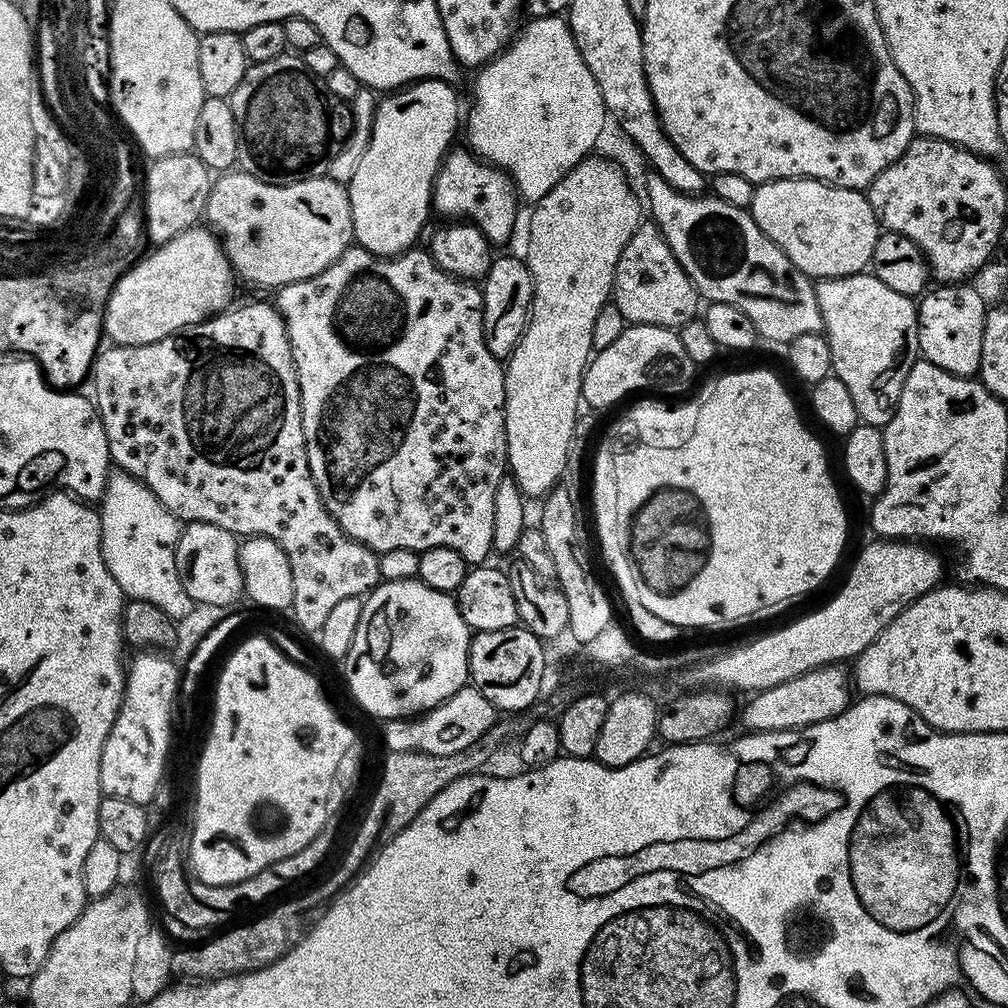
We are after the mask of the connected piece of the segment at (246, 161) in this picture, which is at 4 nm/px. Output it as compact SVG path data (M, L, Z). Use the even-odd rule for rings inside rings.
M285 54L278 58L270 58L270 62L249 64L246 74L242 78L242 82L238 82L238 86L231 94L230 103L234 110L234 126L238 126L238 154L236 155L236 164L239 171L250 174L267 184L293 184L299 180L309 180L315 176L328 176L334 158L338 158L338 154L344 149L344 143L348 141L348 136L352 132L351 107L345 101L334 98L334 94L330 94L327 83L321 77L314 75L306 66L304 59L296 54Z

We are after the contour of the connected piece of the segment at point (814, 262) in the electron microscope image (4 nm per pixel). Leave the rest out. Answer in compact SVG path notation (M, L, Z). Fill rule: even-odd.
M767 180L756 188L750 209L754 222L809 278L859 276L871 265L874 242L882 228L867 195L855 188L838 188L823 180Z

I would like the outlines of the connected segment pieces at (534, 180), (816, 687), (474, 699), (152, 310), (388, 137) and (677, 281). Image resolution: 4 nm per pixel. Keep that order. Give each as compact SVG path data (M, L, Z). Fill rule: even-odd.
M553 15L542 18L533 17L524 27L517 33L511 44L502 51L495 59L489 60L476 73L474 82L474 90L472 92L472 108L466 114L466 124L468 120L468 141L469 149L480 159L494 164L497 168L501 168L508 172L512 177L513 183L516 185L517 193L528 203L535 204L546 196L566 176L566 174L583 161L595 148L596 142L599 140L605 126L608 123L608 113L605 110L605 103L602 102L602 94L598 89L598 84L594 80L594 76L586 66L585 60L582 58L577 44L573 41L572 32L568 28L567 21L561 15Z
M840 666L816 668L813 672L757 692L749 699L752 701L745 706L744 713L739 713L738 720L745 724L748 732L777 732L833 720L850 703L850 680L842 669Z
M466 686L449 700L415 718L390 720L383 725L384 740L389 752L425 752L426 754L454 754L478 742L497 723L498 709L479 690Z
M190 227L170 242L153 247L152 253L120 277L104 312L104 332L112 344L158 342L192 324L201 324L233 303L238 277L232 263L216 233L200 227Z
M418 80L387 93L377 103L368 145L358 162L358 170L354 170L354 178L350 178L346 185L352 211L352 235L359 247L376 256L391 258L401 256L419 241L416 239L432 208L432 184L436 181L436 171L453 147L456 123L462 120L456 91L445 80Z
M652 222L641 223L630 242L626 242L618 258L610 300L618 306L618 310L622 310L629 325L645 324L673 330L679 330L686 322L697 319L698 309L702 304L686 270L671 252L660 229Z

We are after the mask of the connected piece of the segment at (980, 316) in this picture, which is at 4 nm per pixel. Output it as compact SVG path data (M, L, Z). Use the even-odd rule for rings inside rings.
M971 283L940 284L936 289L925 291L919 297L916 310L918 322L919 355L929 360L934 366L946 370L955 376L975 377L980 370L982 362L982 330L986 322L989 305L982 300L981 295L971 286Z

